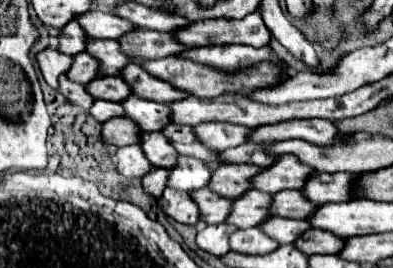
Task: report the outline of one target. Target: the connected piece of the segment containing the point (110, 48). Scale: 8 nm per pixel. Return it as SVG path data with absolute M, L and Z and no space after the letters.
M86 40L86 52L102 64L102 76L118 76L118 72L130 62L130 58L120 52L116 40Z

